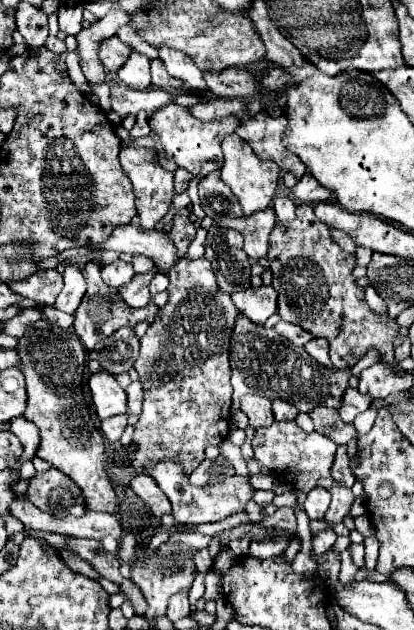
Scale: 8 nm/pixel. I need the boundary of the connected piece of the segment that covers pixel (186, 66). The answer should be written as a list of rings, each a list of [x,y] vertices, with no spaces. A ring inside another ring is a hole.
[[[159,47],[159,59],[165,63],[169,75],[181,79],[187,89],[193,89],[193,91],[203,91],[205,89],[203,73],[193,63],[193,59],[189,55],[185,55],[177,49],[171,49],[171,47]]]

